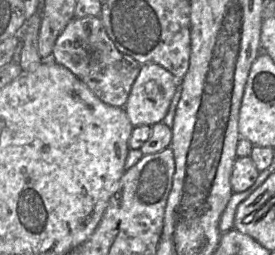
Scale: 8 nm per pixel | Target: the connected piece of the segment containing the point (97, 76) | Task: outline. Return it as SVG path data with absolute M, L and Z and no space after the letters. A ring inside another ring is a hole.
M100 16L74 17L58 36L51 60L69 69L104 103L124 107L141 64L120 52L111 41Z

